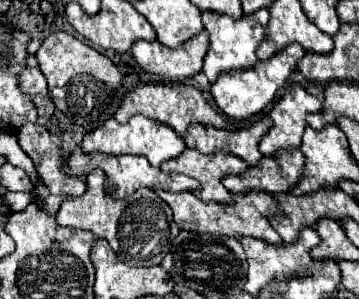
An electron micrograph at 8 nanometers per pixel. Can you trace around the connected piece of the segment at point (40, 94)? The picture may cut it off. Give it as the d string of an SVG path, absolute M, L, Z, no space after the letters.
M28 66L20 74L20 88L22 88L22 92L26 92L32 98L32 102L34 102L34 106L38 110L38 120L36 122L40 126L44 126L50 120L50 116L54 114L54 110L56 110L48 90L46 90L44 74L38 68L30 68Z

